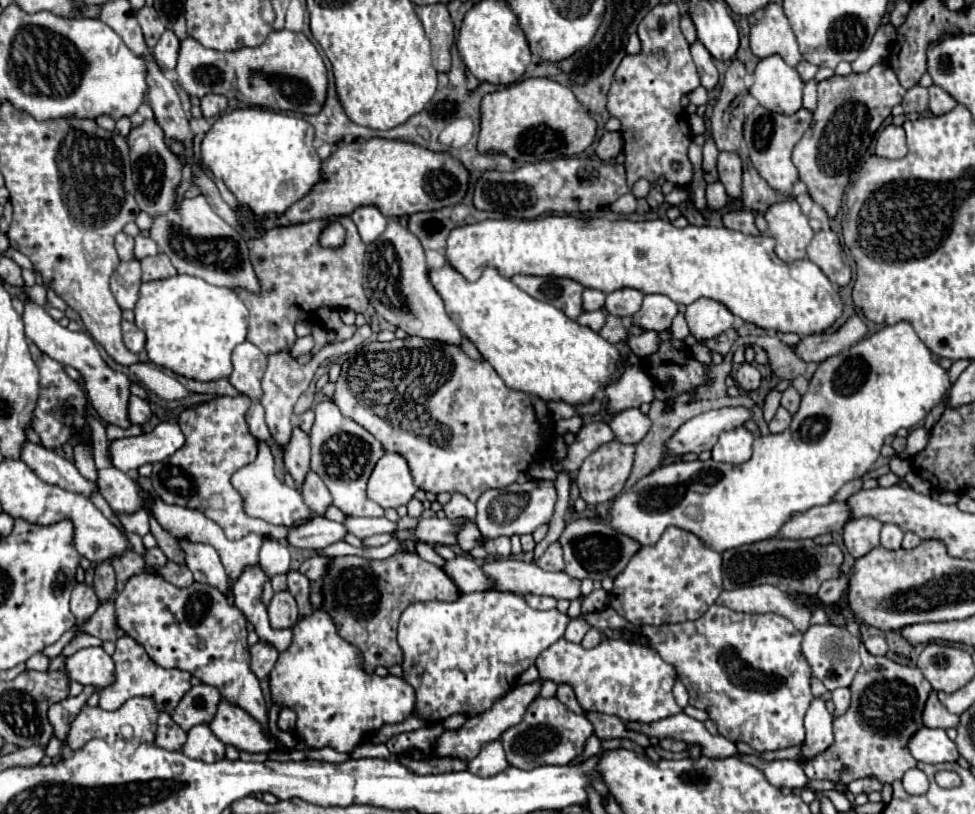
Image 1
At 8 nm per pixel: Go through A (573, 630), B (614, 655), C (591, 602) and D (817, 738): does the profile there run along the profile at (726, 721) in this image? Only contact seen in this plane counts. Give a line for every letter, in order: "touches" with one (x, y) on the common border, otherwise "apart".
A: touches (585, 620)
B: touches (664, 660)
C: touches (596, 611)
D: touches (803, 721)

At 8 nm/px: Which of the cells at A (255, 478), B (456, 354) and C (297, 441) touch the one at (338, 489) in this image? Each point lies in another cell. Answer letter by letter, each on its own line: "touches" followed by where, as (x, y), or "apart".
A: apart
B: touches (359, 424)
C: touches (309, 452)

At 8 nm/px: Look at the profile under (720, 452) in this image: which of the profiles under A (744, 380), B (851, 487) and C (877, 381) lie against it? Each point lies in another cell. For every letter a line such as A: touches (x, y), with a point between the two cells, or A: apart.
A: apart
B: apart
C: touches (737, 463)

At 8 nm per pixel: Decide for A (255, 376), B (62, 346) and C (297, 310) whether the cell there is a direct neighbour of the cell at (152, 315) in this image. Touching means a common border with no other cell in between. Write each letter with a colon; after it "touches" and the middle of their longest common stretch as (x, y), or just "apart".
A: touches (231, 357)
B: apart
C: touches (247, 310)

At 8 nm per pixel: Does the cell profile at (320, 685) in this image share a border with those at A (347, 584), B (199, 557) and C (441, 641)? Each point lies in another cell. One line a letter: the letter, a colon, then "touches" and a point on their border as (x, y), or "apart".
A: touches (347, 641)
B: apart
C: touches (413, 690)

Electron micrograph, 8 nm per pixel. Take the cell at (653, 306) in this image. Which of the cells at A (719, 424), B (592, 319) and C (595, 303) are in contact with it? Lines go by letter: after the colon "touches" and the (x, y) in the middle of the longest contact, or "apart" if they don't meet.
A: apart
B: apart
C: apart

